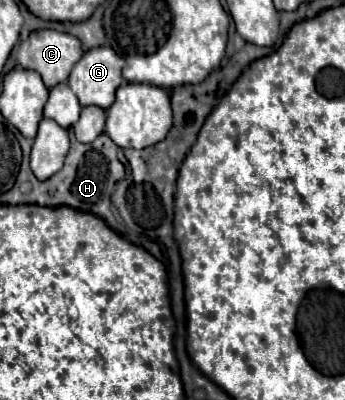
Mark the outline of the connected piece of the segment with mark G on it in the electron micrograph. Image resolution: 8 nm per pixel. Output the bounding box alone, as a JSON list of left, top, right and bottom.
[67,46,125,110]

